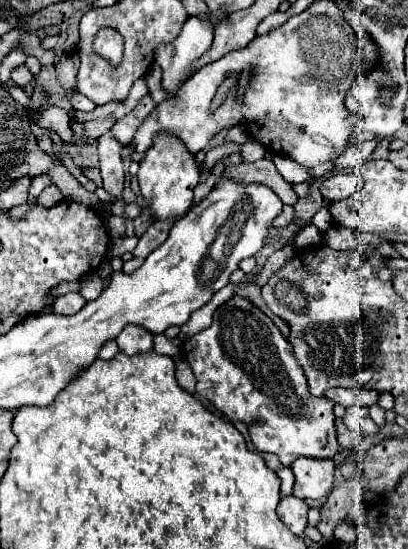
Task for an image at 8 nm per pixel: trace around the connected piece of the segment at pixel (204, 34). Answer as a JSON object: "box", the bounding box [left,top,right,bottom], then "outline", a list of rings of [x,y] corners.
{"box":[154,17,214,95],"outline":[[[188,17],[180,29],[180,35],[172,43],[156,47],[154,61],[164,71],[164,89],[172,89],[172,95],[184,85],[188,65],[202,57],[212,45],[214,25],[200,17]]]}

